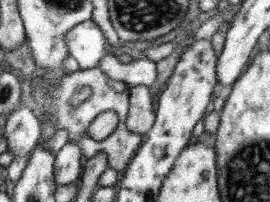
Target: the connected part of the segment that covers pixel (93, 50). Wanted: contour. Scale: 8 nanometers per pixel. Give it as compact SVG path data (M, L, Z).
M90 18L76 25L64 35L64 44L68 44L68 52L76 59L79 69L98 68L98 63L106 57L108 40L102 28Z

